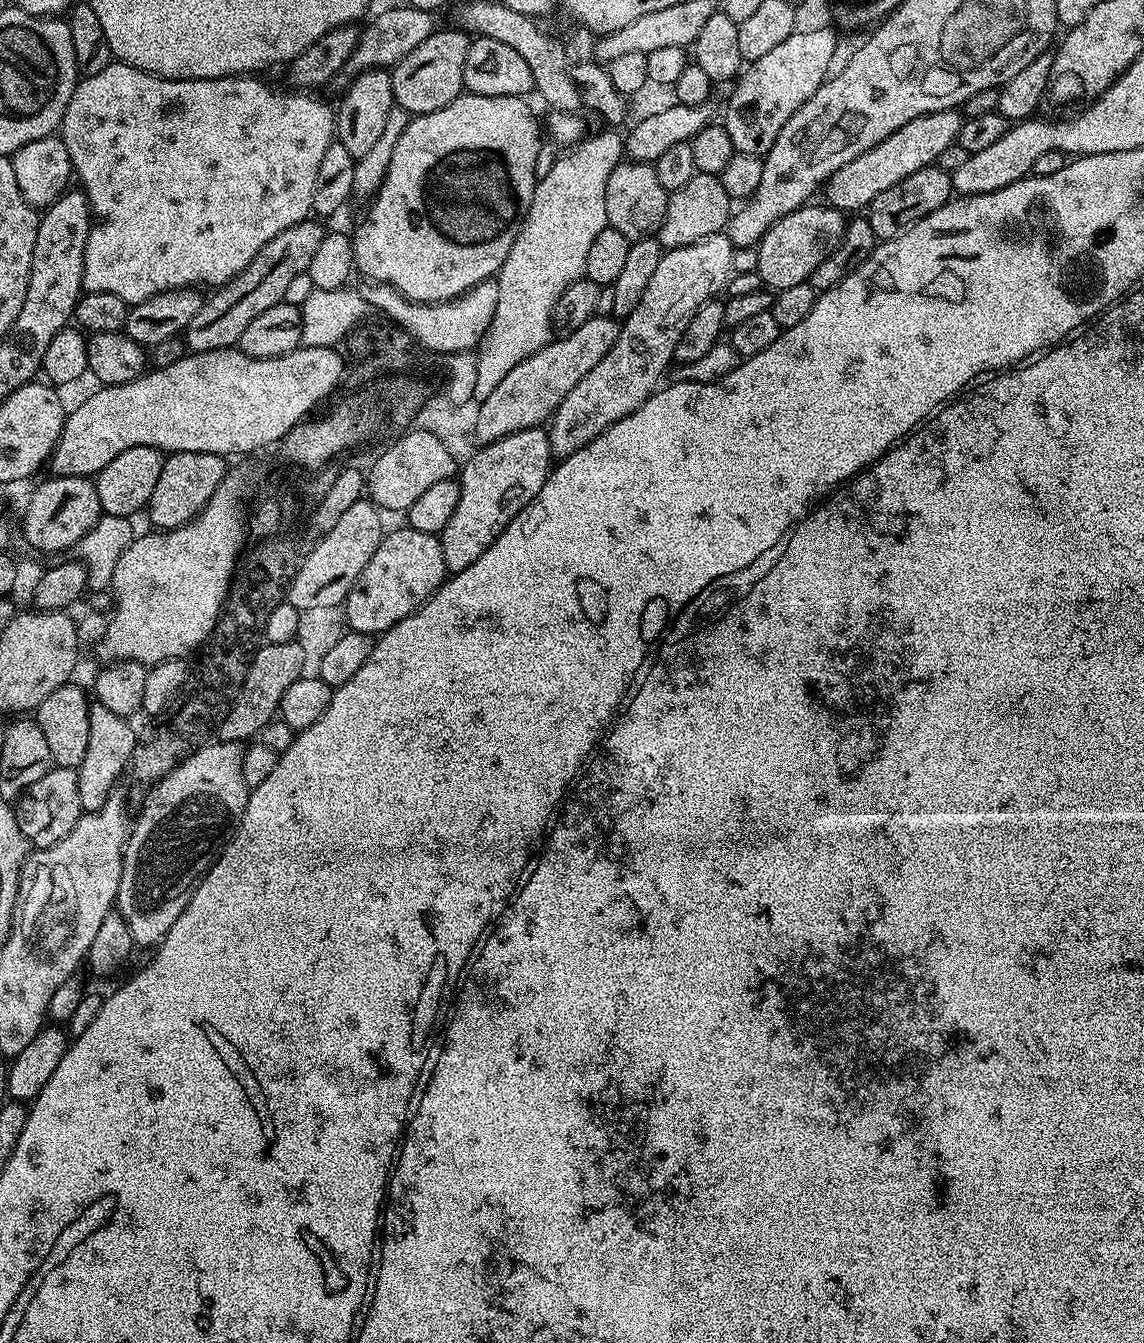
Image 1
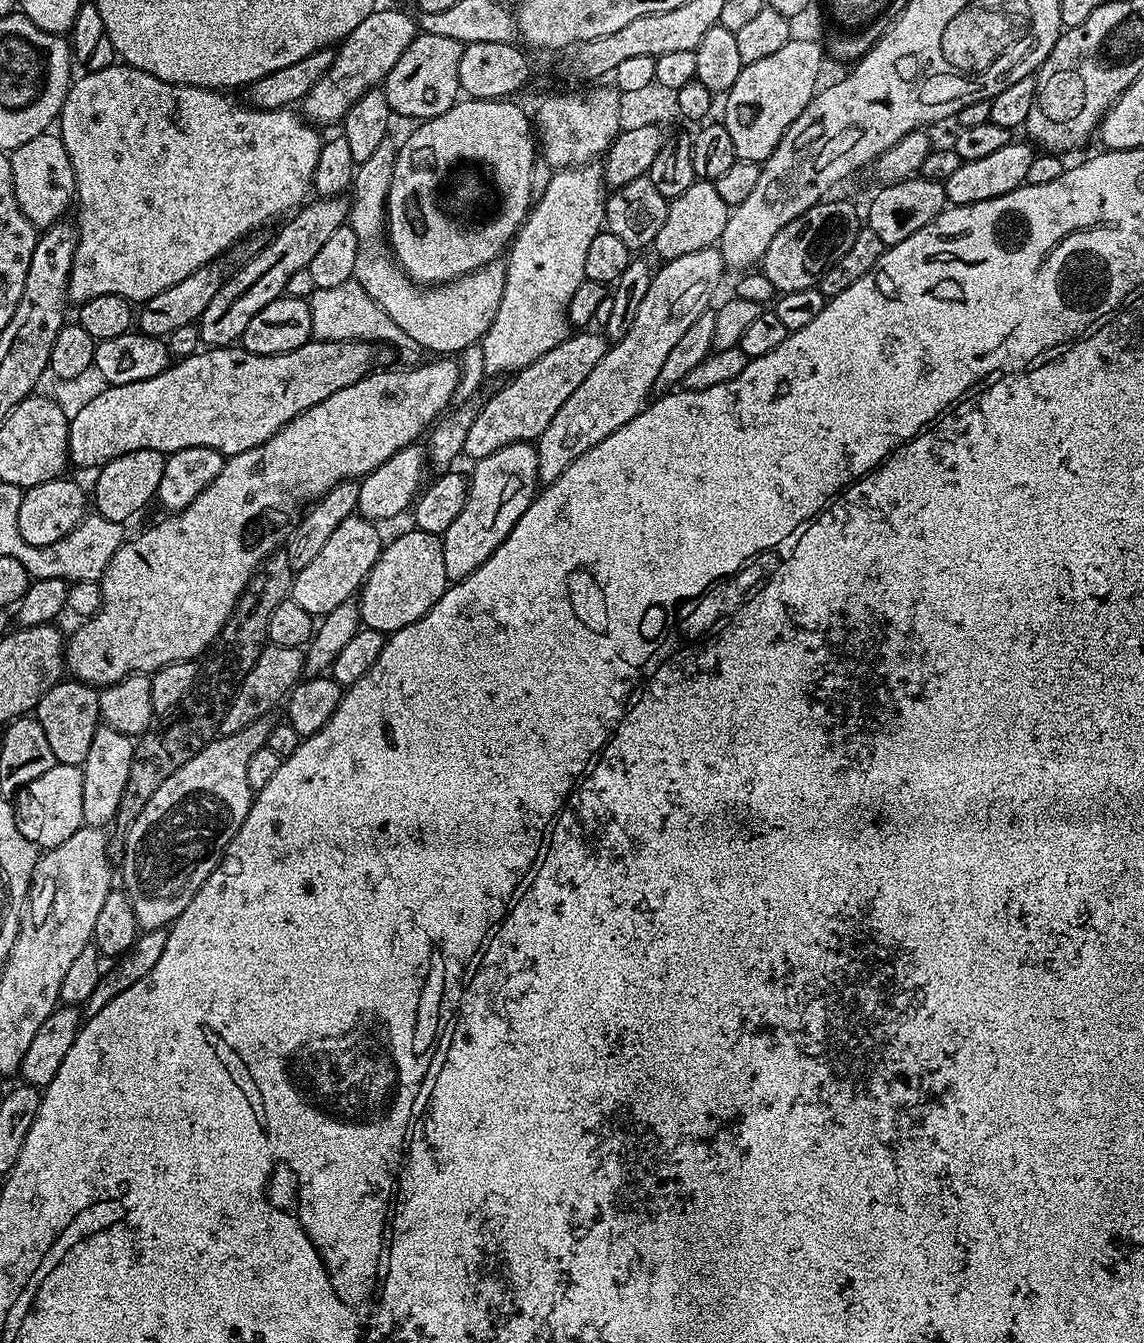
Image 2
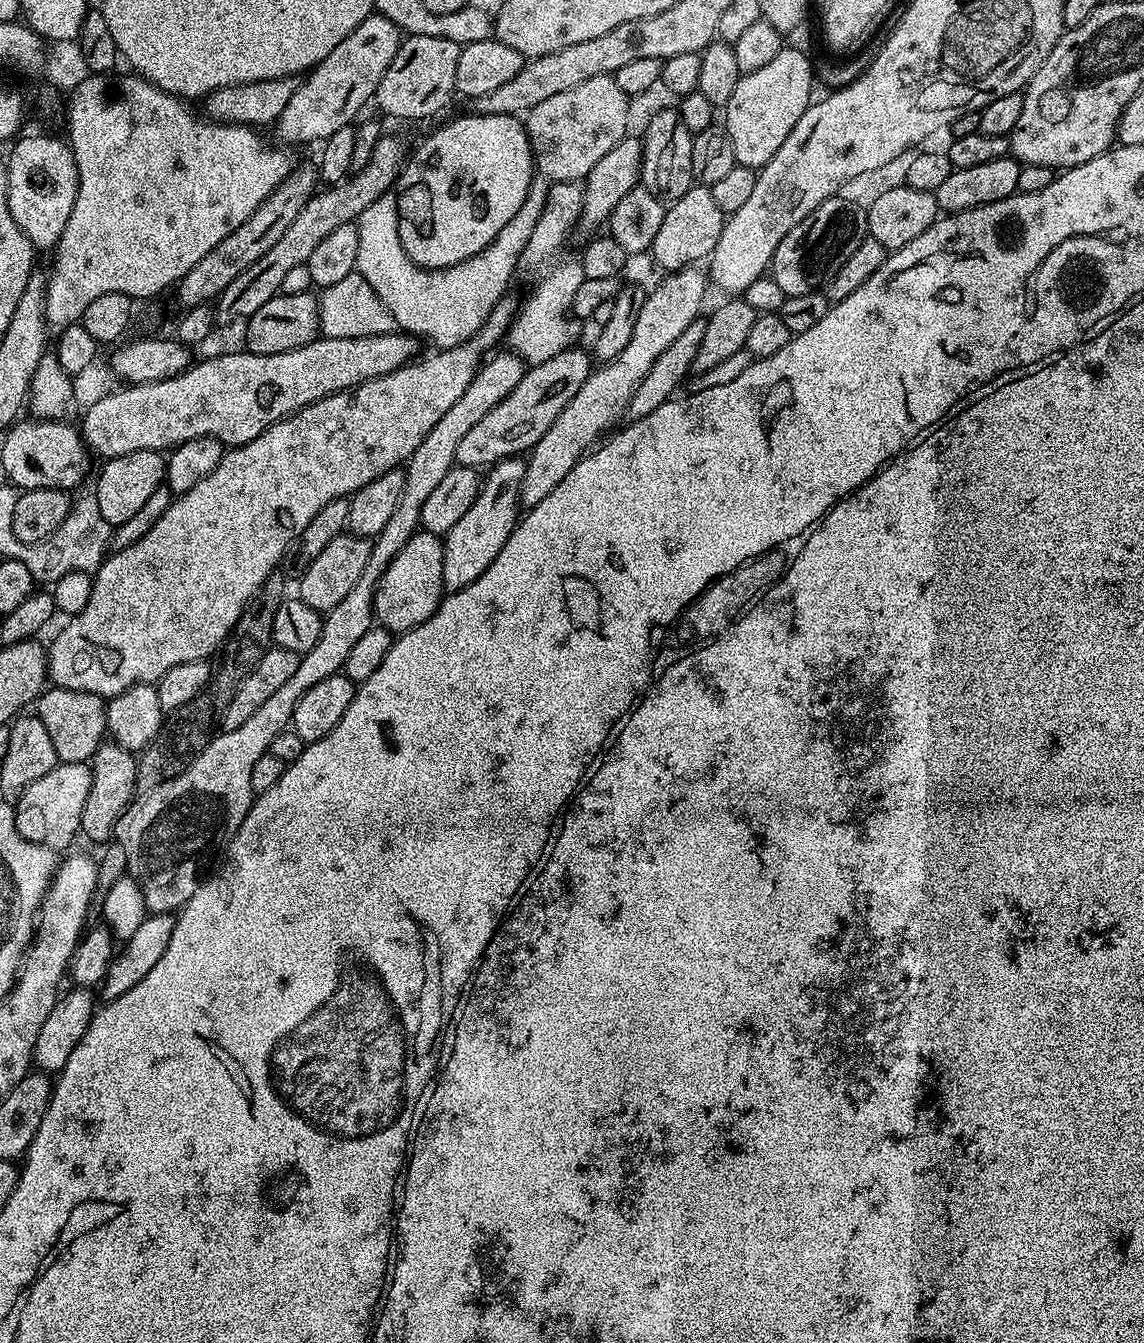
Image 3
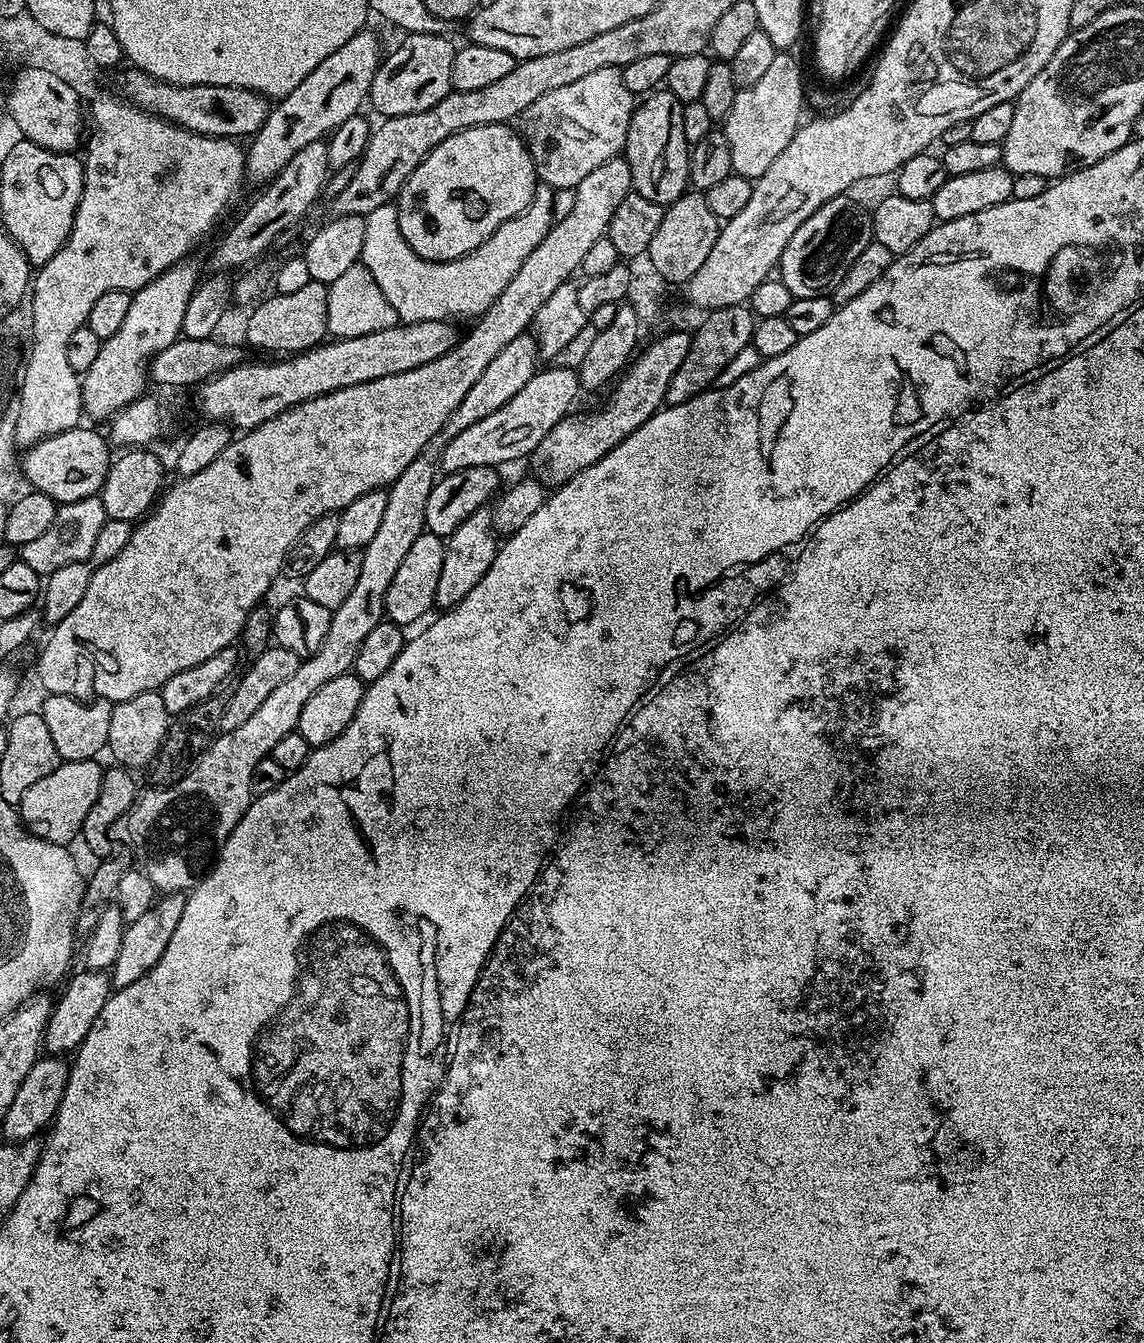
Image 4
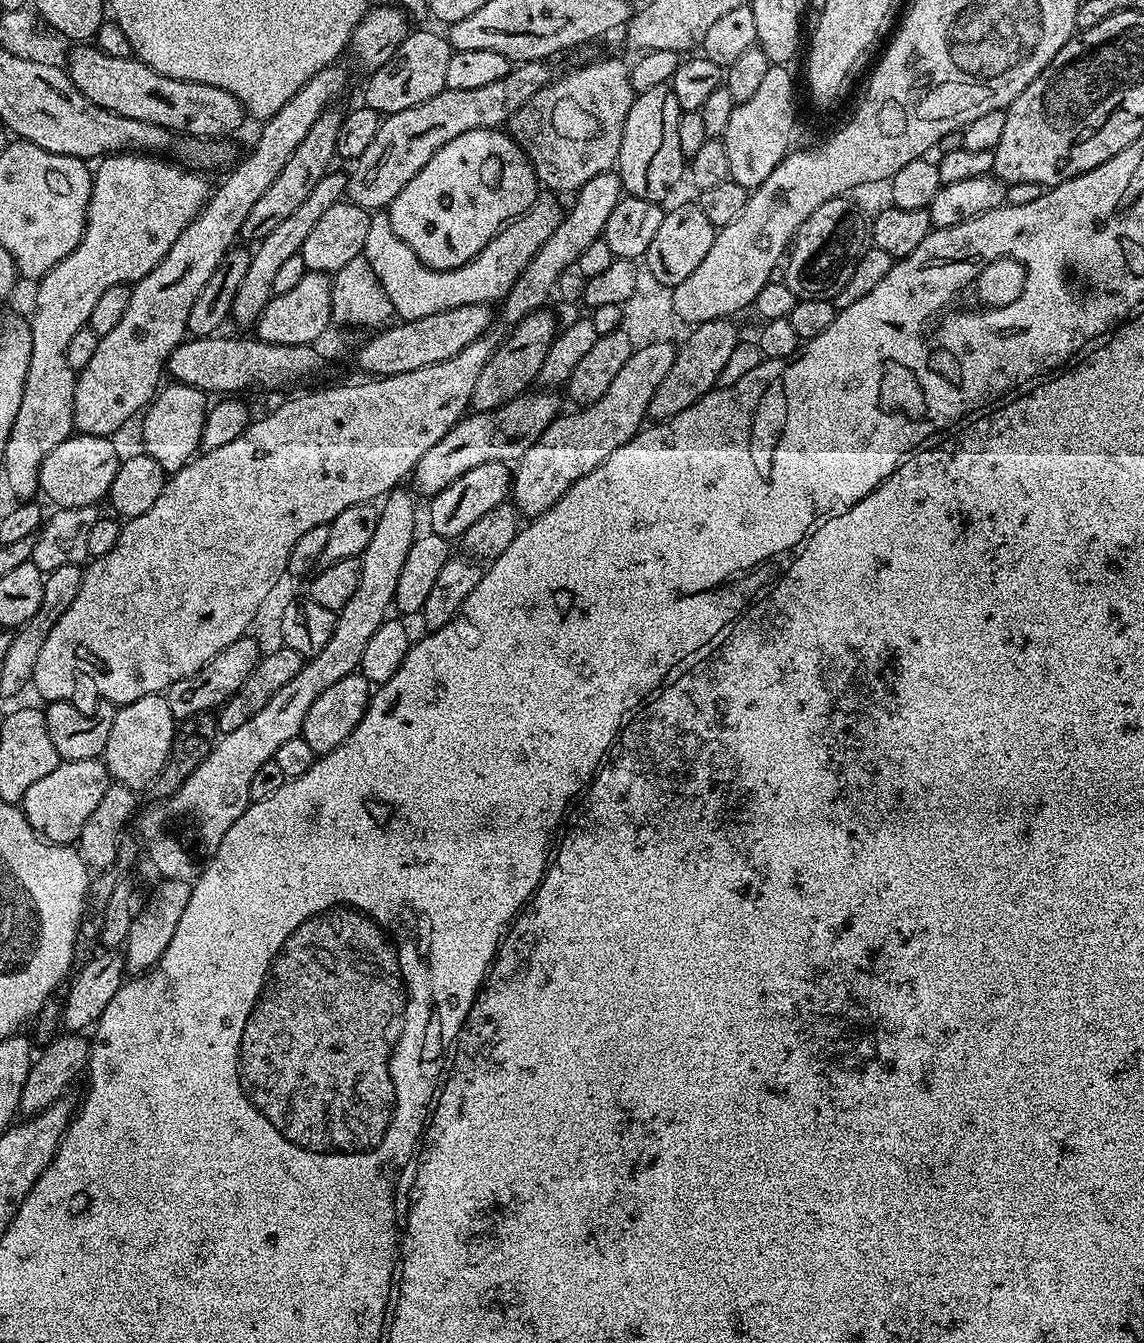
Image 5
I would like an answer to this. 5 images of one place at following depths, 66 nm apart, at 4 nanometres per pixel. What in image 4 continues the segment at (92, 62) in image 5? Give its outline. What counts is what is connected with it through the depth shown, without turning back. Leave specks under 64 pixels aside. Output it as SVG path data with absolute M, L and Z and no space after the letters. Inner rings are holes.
M139 70L129 71L123 91L127 99L144 111L168 120L203 136L251 138L266 122L270 111L269 97L249 88L214 86L213 84L171 84Z

